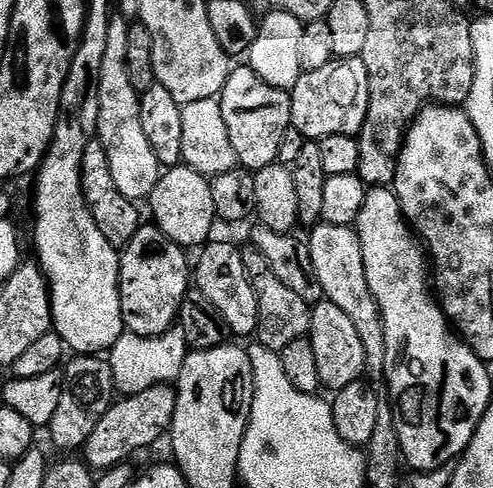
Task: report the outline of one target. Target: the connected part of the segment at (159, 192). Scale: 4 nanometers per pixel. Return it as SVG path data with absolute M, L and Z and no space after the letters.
M182 163L174 169L165 169L147 198L147 204L153 208L152 220L157 228L186 251L204 246L214 236L213 225L216 226L218 220L209 182L210 178L199 175L199 171Z

